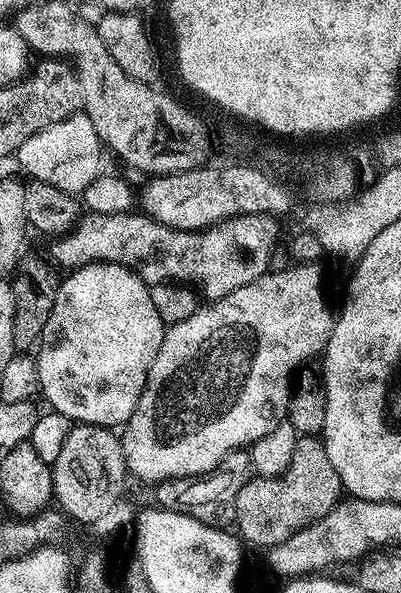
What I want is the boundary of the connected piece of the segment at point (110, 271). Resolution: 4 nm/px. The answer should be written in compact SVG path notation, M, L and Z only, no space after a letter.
M94 261L82 269L72 270L66 277L69 278L58 284L57 298L35 353L40 396L45 396L49 404L46 406L52 412L67 415L74 423L124 426L139 403L151 363L155 363L155 355L159 355L166 323L159 319L159 311L155 311L155 303L151 303L149 286L132 269L109 261Z

